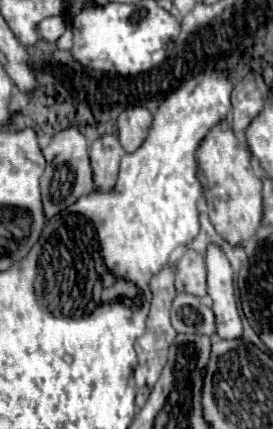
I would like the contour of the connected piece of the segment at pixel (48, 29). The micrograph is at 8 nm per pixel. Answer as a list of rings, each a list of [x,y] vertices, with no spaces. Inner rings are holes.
[[[48,17],[48,19],[44,19],[40,25],[38,25],[38,29],[40,29],[40,37],[44,39],[44,41],[48,41],[48,43],[56,43],[56,39],[64,33],[64,19],[62,17]]]

